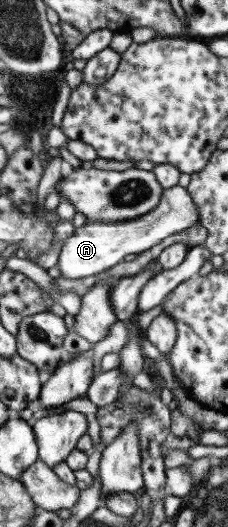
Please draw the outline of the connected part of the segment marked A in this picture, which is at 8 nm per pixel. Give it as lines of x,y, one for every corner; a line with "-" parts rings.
177,185
165,188
158,206
142,217
119,222
86,221
81,227
75,228
74,233
62,243
55,268
59,268
66,279
93,276
121,263
129,254
139,255
149,251
168,236
183,232
199,220
198,206
185,187

